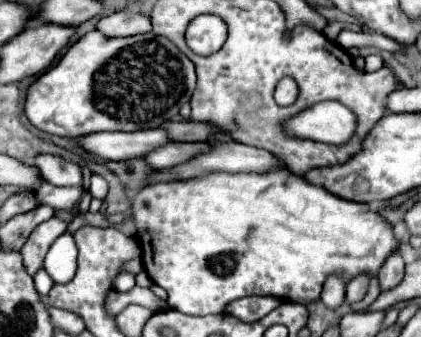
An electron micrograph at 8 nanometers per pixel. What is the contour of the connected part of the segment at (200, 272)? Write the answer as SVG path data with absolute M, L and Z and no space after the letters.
M272 167L266 173L226 173L226 171L214 171L214 173L206 173L202 177L194 177L182 183L158 183L152 187L144 187L136 193L134 197L134 205L132 205L132 219L136 223L136 239L142 245L142 261L144 261L144 269L150 275L150 279L160 285L162 289L166 289L168 293L168 307L186 313L186 315L210 315L210 313L222 313L222 309L240 297L248 297L248 295L272 295L278 299L288 299L292 303L314 303L320 299L320 291L324 281L330 275L340 277L344 283L348 283L352 277L356 275L370 275L374 277L380 267L384 265L384 259L388 259L388 255L396 253L400 249L400 241L396 239L392 225L378 213L374 211L368 203L354 203L348 199L338 199L336 195L328 193L324 187L320 185L312 185L308 183L304 177L294 175L286 169L280 167Z

